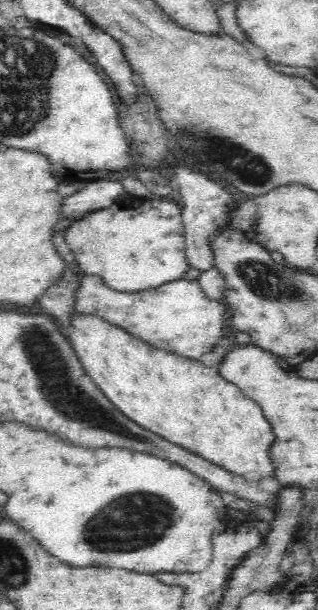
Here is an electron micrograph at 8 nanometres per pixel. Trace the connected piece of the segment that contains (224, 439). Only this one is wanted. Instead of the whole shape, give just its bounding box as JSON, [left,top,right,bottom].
[63,311,275,479]

